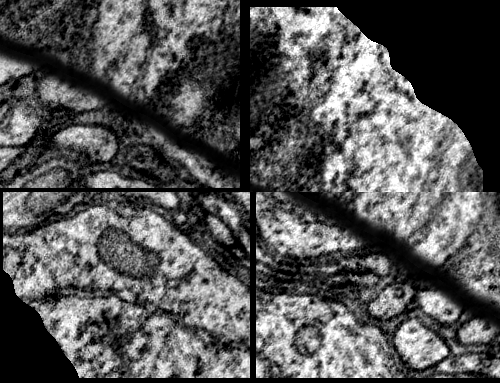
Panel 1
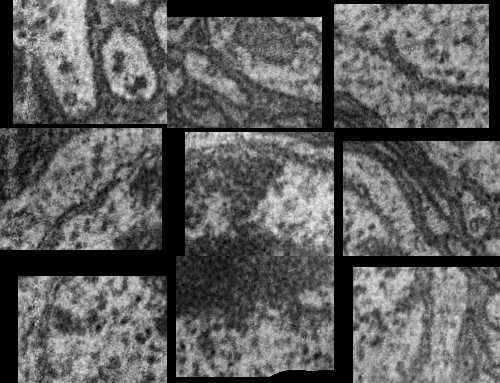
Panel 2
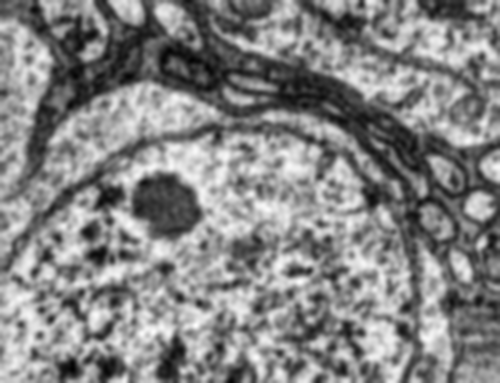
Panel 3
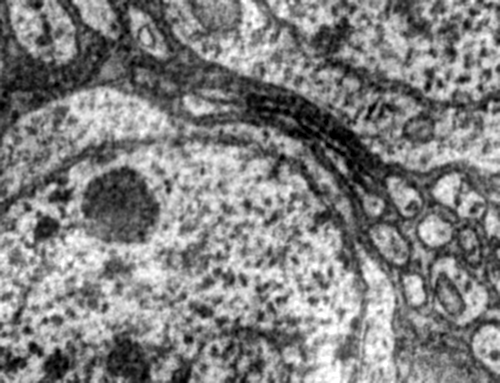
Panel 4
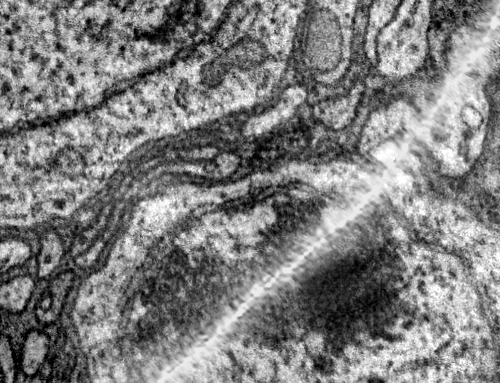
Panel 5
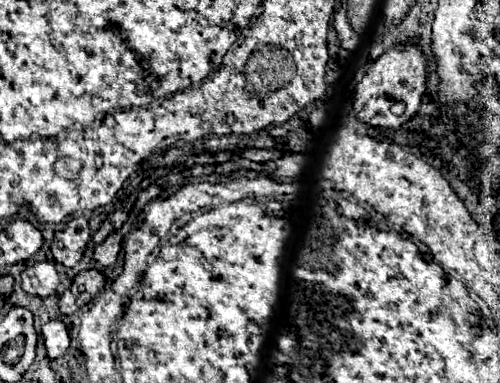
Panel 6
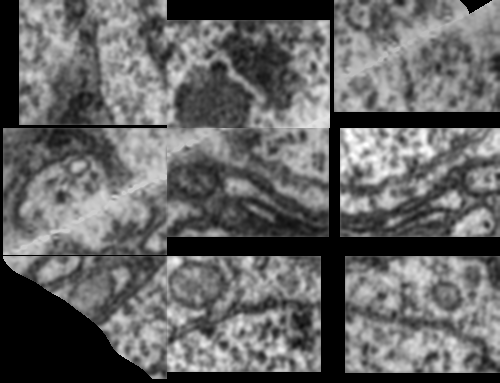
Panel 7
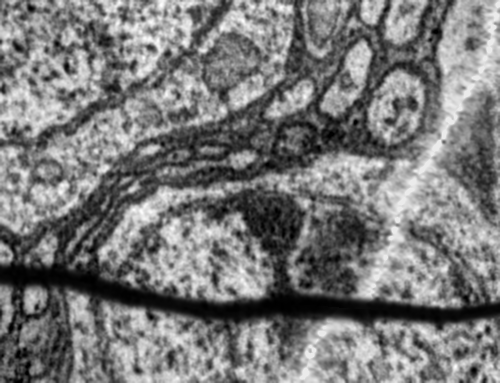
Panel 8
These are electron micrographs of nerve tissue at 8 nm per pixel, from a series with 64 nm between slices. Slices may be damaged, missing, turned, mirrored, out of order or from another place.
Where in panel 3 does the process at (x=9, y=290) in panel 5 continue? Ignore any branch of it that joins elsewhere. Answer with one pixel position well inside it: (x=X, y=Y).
(x=480, y=207)

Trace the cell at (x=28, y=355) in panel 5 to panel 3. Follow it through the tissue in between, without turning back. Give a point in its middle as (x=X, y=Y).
(x=462, y=267)

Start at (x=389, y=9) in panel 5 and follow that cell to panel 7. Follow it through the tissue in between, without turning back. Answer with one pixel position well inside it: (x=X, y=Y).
(x=64, y=261)

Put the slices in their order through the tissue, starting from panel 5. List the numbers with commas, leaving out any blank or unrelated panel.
5, 1, 2, 8, 6, 7, 4, 3

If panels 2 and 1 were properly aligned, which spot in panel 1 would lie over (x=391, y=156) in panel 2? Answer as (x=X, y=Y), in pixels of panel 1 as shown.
(x=288, y=271)

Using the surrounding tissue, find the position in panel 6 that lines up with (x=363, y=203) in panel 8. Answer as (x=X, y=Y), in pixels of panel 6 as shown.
(x=345, y=192)

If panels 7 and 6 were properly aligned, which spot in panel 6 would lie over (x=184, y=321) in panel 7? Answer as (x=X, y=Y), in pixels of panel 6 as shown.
(x=257, y=21)

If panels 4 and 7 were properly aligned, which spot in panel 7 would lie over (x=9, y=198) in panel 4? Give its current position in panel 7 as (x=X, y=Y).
(x=139, y=34)

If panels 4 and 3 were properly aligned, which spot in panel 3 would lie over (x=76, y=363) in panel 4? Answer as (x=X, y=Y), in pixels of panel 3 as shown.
(x=129, y=365)

